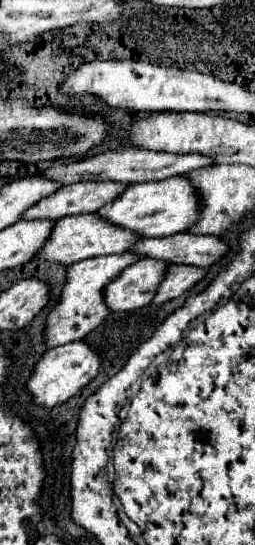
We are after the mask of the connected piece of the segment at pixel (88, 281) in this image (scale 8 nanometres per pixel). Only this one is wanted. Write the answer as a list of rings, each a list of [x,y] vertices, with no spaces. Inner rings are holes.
[[[130,251],[122,255],[102,255],[102,257],[92,257],[78,261],[68,267],[66,273],[66,285],[62,289],[58,305],[52,309],[52,313],[46,319],[46,343],[48,347],[58,347],[66,345],[70,341],[84,339],[90,331],[94,331],[98,325],[104,323],[104,319],[112,313],[104,301],[104,287],[112,283],[126,267],[138,261],[138,255],[130,255]]]

